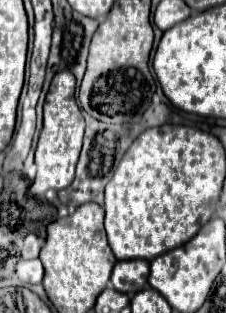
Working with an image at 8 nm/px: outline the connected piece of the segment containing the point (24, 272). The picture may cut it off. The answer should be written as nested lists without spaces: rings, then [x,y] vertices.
[[[38,258],[36,260],[20,260],[16,266],[16,274],[24,284],[40,284],[42,276],[44,276],[44,268]]]

